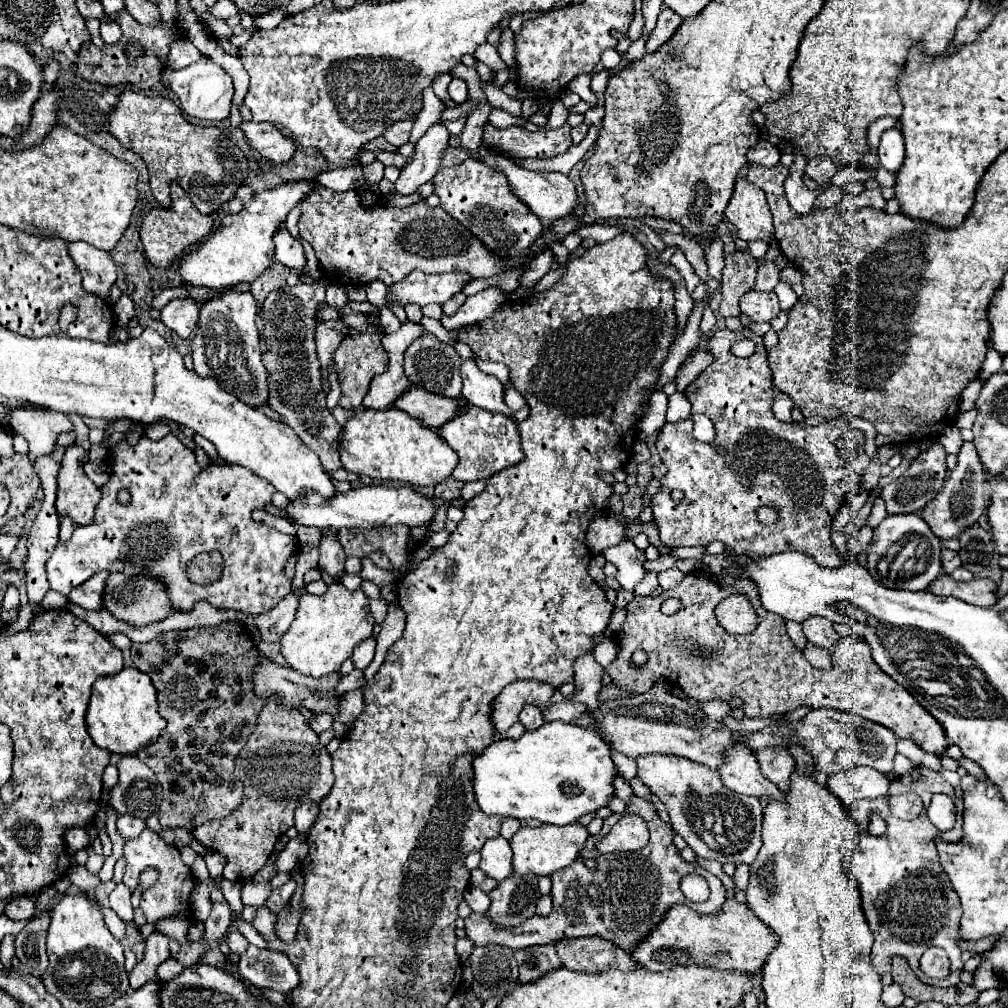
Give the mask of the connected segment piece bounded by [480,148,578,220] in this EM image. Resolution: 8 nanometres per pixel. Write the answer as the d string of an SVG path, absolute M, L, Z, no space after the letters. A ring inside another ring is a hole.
M482 148L480 156L482 156L484 164L488 164L490 168L504 172L508 176L516 196L520 196L520 200L524 200L524 204L528 204L532 208L532 212L536 212L536 216L540 216L542 220L562 220L562 218L572 216L572 212L576 210L578 190L566 174L562 174L562 172L530 172L530 170L518 166L516 162L512 162L508 156L496 154L490 148Z

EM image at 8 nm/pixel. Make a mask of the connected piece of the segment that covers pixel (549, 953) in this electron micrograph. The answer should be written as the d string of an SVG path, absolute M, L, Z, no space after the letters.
M540 944L540 946L530 946L524 950L514 952L518 968L520 968L520 982L532 982L544 976L548 970L558 968L562 962L556 956L554 944Z

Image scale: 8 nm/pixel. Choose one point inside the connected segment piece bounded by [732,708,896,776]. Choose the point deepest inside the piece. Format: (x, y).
(837, 741)

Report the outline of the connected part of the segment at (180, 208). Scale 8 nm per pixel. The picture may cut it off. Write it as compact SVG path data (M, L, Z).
M170 184L170 190L172 190L172 206L170 208L154 208L154 210L146 212L142 226L140 226L140 238L144 244L146 258L158 268L168 268L170 262L180 252L184 252L188 246L196 244L196 242L200 242L204 236L208 236L214 226L212 216L200 214L194 208L192 200L186 196L186 192L178 184Z

